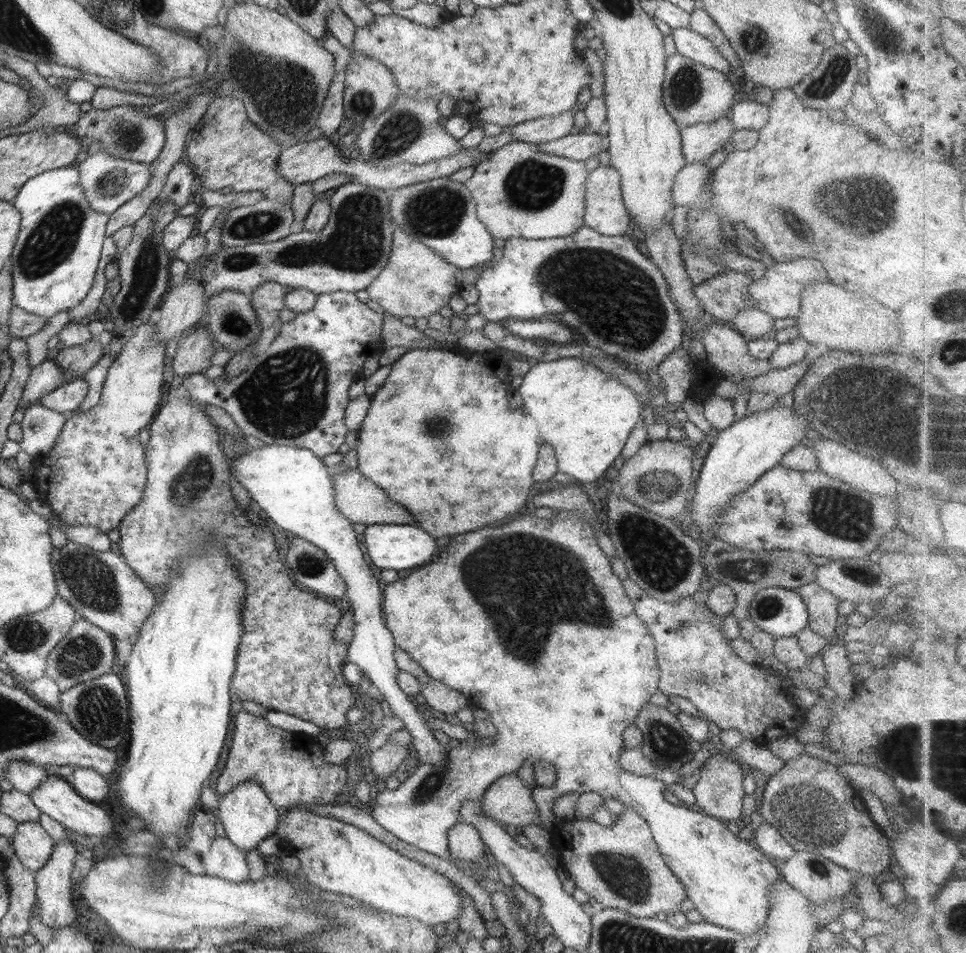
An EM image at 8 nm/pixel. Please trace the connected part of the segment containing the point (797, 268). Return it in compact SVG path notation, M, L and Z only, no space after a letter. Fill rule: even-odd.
M803 257L789 258L767 266L763 277L752 279L751 283L747 285L747 292L751 294L755 308L769 314L773 319L791 318L792 316L797 318L800 312L801 289L813 281L829 283L829 278L825 277L823 266L819 262Z

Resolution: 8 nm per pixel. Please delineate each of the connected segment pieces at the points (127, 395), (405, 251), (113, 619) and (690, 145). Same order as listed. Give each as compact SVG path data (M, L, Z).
M152 317L133 330L107 369L99 402L89 410L66 415L53 448L44 456L32 458L35 480L39 480L39 484L33 484L35 493L67 526L95 526L107 534L119 527L123 516L141 499L146 466L138 434L156 413L164 384L165 344L151 339L155 324Z
M393 227L390 255L371 284L366 288L369 301L377 303L390 316L401 318L411 316L427 318L439 312L439 308L448 304L451 297L459 291L454 272L457 268L447 264L441 256L437 256L431 248L423 246L419 240Z
M66 540L61 548L53 547L50 564L56 594L66 600L75 612L81 612L81 618L114 640L129 638L131 643L136 642L141 624L156 602L149 586L131 571L122 556L110 551L98 552Z
M728 115L680 129L681 155L686 164L705 164L715 151L730 142L735 132Z

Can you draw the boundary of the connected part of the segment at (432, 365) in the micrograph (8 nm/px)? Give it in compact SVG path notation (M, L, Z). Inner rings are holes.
M497 347L491 351L460 351L460 350L441 350L439 348L429 349L411 349L403 353L393 364L389 370L389 374L383 382L383 386L370 396L370 401L366 414L357 430L357 440L355 452L357 455L357 470L367 480L386 494L386 496L399 504L405 511L415 518L417 528L425 530L433 539L439 539L439 536L453 536L453 534L463 534L463 532L471 532L471 530L479 530L483 526L489 526L495 520L501 520L513 512L517 512L527 494L529 494L529 486L531 482L531 470L535 466L535 458L537 458L537 448L540 444L547 443L545 440L553 440L559 438L557 436L557 428L551 430L549 426L541 426L537 424L535 418L531 418L529 414L521 414L517 410L509 408L507 402L507 388L509 388L510 376L524 374L530 368L529 361L520 361L513 354L512 350Z

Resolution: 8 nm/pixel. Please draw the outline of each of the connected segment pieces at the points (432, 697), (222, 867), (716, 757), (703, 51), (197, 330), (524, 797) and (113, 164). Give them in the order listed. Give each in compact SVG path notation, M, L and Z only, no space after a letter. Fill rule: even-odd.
M439 681L420 683L419 692L425 698L429 709L436 714L455 714L459 709L471 705L463 694L451 690Z
M215 836L210 839L208 851L199 857L203 865L203 874L207 876L236 883L248 880L245 851L235 848L227 837Z
M707 752L704 762L698 769L697 783L692 787L693 796L695 798L695 806L701 808L701 812L705 815L709 815L714 819L739 821L739 818L744 818L742 810L742 800L745 796L742 788L742 773L744 767L738 762L738 760L727 760L722 758L721 754L717 752Z
M688 28L673 29L670 35L675 43L675 51L680 56L727 76L731 66L709 40Z
M196 325L177 341L177 350L172 359L175 374L195 374L205 372L211 365L209 359L215 352L207 326Z
M516 773L502 776L492 782L480 800L481 814L497 823L521 828L531 824L538 815L531 799L531 788Z
M99 148L95 154L85 158L78 164L77 170L79 170L80 184L89 206L104 215L115 212L119 205L143 191L152 176L147 164L112 158L105 153L103 148Z

